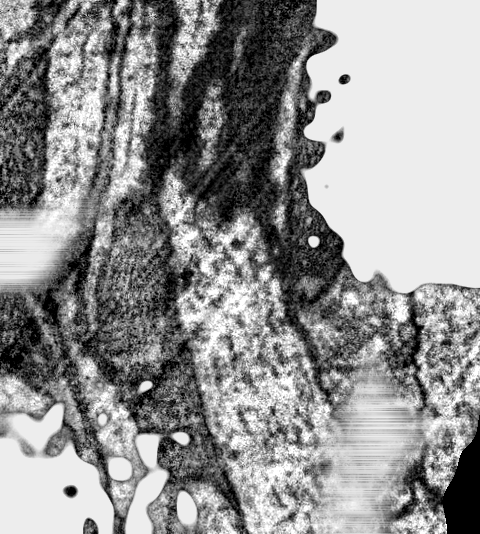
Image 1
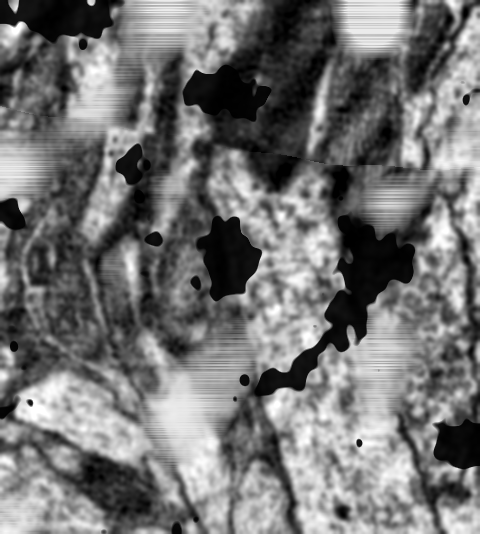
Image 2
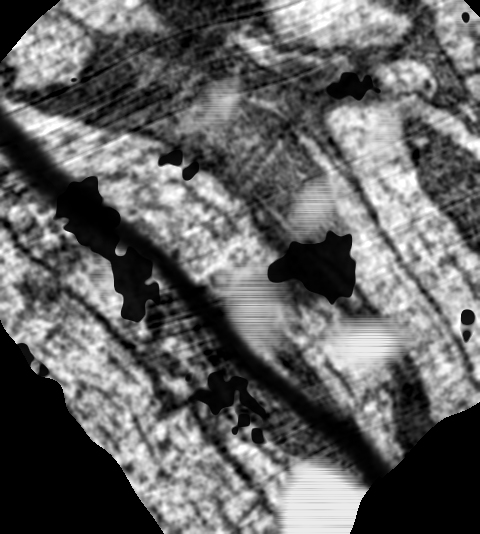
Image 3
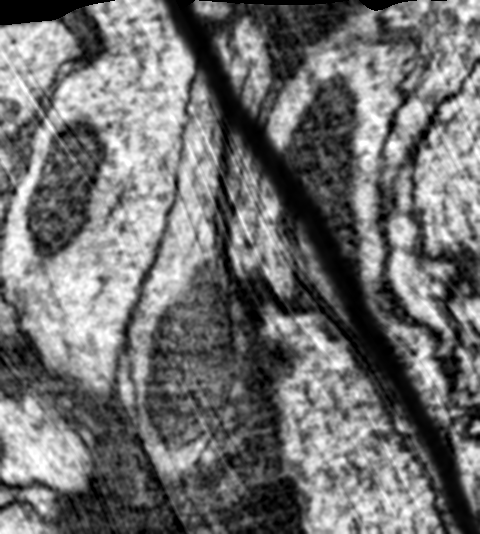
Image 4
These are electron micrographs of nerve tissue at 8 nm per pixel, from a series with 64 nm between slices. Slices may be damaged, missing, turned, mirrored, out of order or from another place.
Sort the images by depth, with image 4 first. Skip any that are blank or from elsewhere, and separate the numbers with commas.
4, 3, 1, 2

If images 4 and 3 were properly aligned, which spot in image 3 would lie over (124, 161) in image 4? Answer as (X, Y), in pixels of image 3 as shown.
(463, 258)

